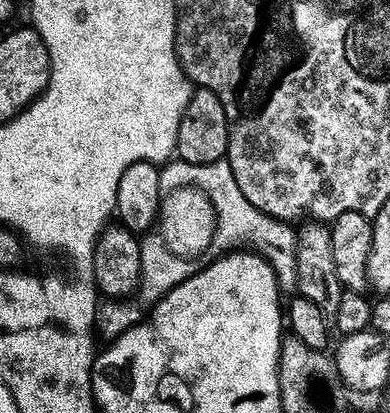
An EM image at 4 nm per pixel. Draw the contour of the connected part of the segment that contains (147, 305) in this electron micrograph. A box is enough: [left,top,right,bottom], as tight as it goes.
[96,158,297,342]

